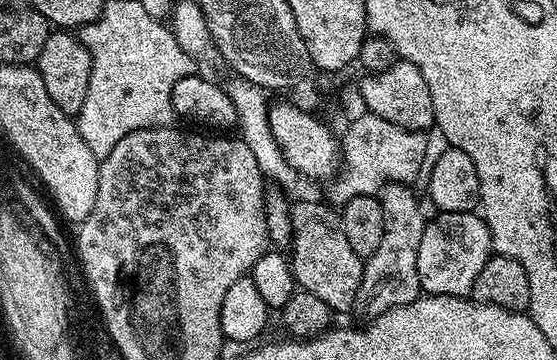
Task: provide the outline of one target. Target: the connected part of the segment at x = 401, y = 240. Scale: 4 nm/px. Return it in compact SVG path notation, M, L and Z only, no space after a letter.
M387 185L380 194L384 207L384 239L380 239L380 247L376 247L374 254L365 258L360 279L360 291L356 291L353 312L359 313L362 319L373 319L392 311L401 305L407 305L418 300L422 293L420 275L416 271L416 251L420 251L420 235L424 235L427 218L422 217L422 209L414 198L415 190L408 185Z

